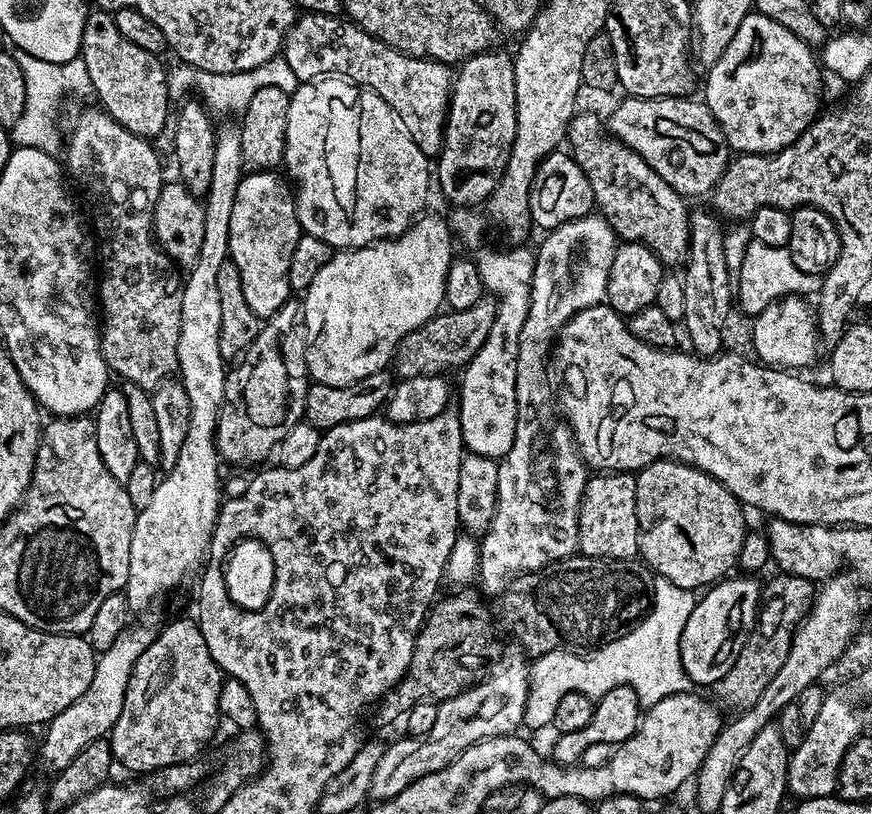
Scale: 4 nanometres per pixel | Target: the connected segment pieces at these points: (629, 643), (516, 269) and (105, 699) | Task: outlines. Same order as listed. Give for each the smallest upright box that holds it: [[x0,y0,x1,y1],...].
[[523,579,697,729],[460,246,536,461],[38,623,157,770]]

